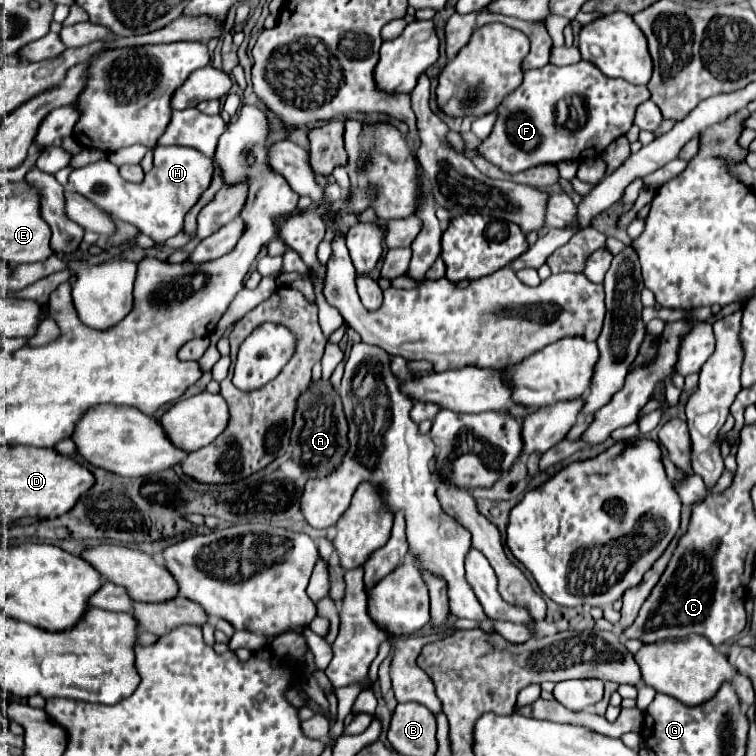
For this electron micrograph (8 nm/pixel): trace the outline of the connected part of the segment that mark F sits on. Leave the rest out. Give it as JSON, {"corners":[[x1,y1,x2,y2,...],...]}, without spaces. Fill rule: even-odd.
{"corners":[[587,60,571,66,547,64,525,72,521,86,497,106,497,122,491,136,481,142,479,152,509,174,517,174,539,164,585,158,587,154,601,156,611,142,629,132,635,108,645,100,649,100,649,90,645,86,607,78],[559,104,565,104,565,116,563,110,559,110,563,108]]}

